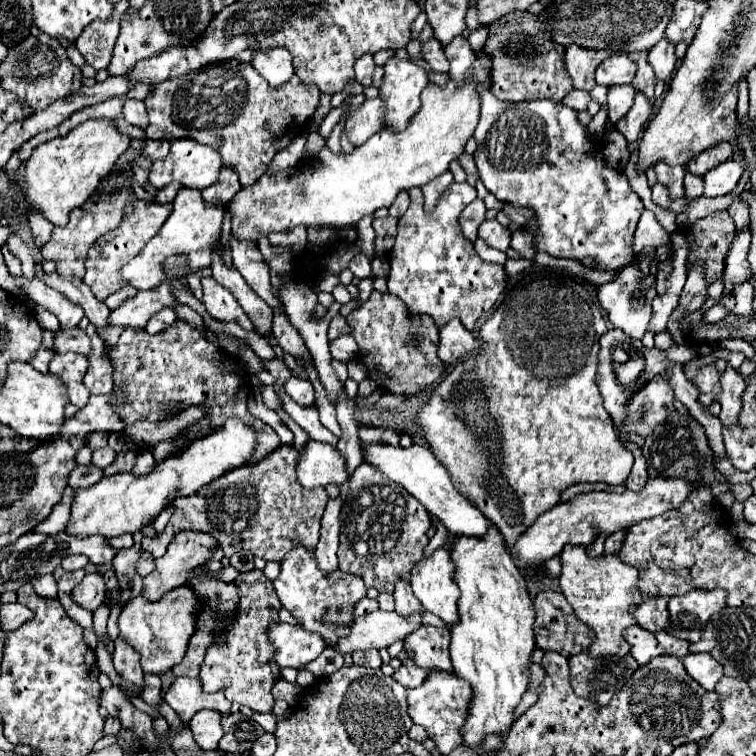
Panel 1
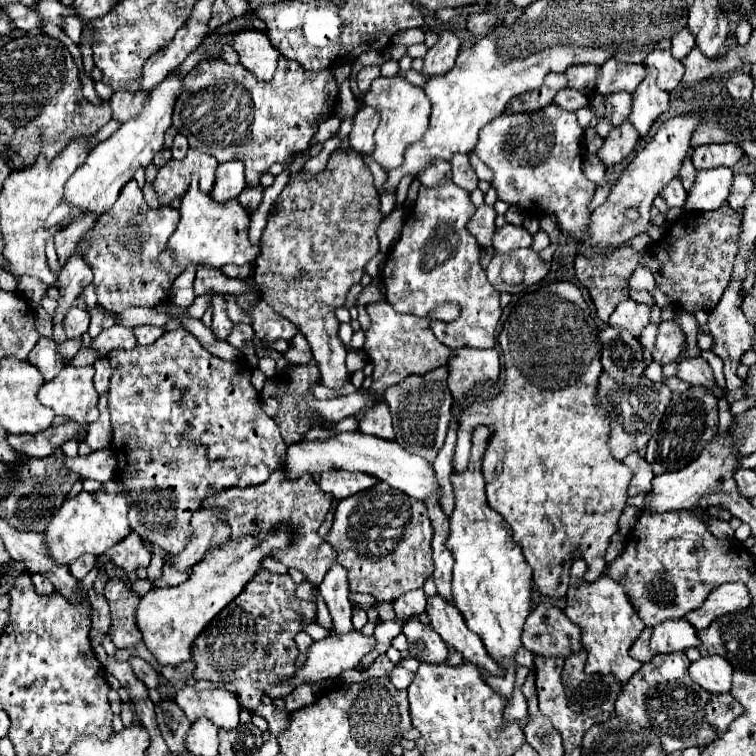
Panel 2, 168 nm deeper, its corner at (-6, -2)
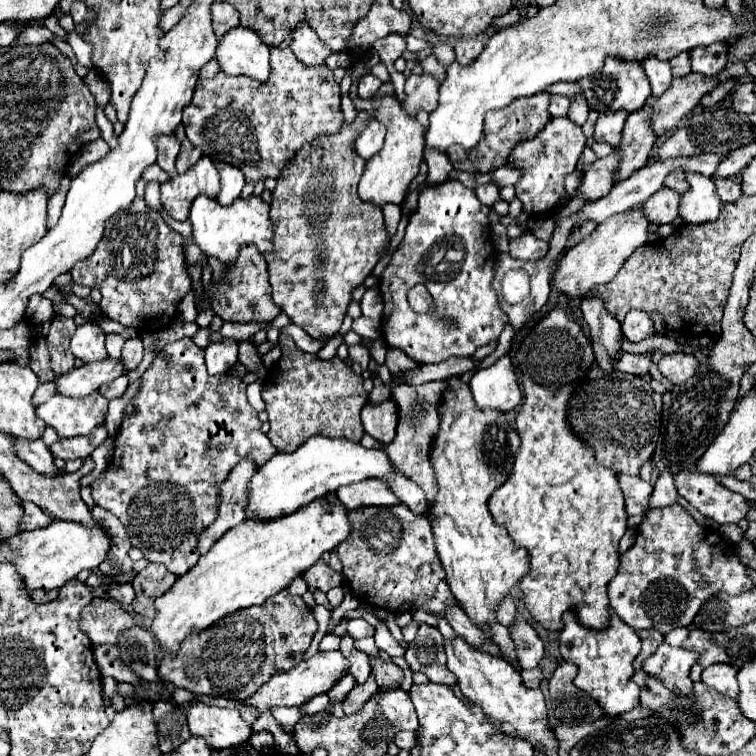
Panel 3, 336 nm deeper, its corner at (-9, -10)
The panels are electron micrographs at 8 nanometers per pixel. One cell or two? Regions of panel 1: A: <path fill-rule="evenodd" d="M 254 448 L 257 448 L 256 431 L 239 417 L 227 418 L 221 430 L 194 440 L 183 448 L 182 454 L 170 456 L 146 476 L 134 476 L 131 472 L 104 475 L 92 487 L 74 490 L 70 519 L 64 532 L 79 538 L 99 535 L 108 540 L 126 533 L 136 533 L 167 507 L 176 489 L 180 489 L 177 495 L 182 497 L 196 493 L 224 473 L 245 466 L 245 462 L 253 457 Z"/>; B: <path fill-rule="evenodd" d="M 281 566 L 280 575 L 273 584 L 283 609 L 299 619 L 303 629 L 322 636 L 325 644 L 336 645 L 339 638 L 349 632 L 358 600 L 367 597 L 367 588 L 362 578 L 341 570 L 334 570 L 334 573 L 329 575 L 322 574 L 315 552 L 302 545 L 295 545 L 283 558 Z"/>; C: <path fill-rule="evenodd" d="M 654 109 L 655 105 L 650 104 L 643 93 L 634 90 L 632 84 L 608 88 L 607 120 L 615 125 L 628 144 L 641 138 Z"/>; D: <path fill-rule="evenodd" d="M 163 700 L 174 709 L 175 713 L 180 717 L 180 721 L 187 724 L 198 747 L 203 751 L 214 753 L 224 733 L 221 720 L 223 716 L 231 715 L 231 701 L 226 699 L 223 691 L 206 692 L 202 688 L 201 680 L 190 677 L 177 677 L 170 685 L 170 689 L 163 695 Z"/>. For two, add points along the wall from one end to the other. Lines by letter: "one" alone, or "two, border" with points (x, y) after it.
A: one
B: one
C: two, border (637, 92), (630, 108), (615, 124)
D: two, border (223, 715), (216, 710), (203, 708), (187, 724)

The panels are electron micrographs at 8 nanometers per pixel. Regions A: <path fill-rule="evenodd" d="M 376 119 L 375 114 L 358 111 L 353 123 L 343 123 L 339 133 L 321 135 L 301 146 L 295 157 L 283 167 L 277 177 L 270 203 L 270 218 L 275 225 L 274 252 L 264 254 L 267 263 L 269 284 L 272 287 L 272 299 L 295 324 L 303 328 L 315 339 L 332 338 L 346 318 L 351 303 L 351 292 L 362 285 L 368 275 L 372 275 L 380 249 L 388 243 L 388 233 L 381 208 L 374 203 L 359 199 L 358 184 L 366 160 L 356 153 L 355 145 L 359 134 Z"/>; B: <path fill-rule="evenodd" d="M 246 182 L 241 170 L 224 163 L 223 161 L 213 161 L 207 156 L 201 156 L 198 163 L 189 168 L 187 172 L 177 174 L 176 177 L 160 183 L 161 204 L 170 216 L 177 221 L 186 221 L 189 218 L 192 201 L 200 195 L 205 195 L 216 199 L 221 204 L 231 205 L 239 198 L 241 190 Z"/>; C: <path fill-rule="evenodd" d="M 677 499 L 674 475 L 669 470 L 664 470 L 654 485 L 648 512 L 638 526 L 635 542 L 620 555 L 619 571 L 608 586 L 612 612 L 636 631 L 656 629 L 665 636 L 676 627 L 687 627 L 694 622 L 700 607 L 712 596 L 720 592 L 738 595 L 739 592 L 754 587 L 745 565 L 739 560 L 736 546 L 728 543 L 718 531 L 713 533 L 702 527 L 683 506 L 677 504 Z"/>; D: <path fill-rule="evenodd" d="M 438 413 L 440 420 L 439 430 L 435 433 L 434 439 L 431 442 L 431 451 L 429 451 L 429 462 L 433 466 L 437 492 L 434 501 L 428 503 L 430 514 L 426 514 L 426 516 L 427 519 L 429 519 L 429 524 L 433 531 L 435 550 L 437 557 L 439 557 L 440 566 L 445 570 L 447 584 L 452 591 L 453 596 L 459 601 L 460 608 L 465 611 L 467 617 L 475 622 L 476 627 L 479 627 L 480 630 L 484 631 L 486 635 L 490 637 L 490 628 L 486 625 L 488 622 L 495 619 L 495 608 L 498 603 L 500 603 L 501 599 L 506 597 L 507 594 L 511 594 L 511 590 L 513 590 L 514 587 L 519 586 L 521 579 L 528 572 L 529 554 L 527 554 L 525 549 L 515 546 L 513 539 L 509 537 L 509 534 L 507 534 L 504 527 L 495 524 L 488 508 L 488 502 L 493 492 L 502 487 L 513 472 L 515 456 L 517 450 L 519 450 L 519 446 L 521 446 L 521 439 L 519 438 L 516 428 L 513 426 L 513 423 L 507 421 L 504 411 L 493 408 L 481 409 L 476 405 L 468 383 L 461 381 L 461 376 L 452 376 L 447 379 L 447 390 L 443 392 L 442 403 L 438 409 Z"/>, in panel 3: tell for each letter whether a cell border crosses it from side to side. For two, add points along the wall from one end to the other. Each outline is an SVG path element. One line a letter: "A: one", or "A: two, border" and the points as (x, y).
A: one
B: two, border (215, 161), (215, 168), (218, 172), (221, 186), (216, 198)
C: two, border (675, 502), (661, 506), (648, 510)
D: one

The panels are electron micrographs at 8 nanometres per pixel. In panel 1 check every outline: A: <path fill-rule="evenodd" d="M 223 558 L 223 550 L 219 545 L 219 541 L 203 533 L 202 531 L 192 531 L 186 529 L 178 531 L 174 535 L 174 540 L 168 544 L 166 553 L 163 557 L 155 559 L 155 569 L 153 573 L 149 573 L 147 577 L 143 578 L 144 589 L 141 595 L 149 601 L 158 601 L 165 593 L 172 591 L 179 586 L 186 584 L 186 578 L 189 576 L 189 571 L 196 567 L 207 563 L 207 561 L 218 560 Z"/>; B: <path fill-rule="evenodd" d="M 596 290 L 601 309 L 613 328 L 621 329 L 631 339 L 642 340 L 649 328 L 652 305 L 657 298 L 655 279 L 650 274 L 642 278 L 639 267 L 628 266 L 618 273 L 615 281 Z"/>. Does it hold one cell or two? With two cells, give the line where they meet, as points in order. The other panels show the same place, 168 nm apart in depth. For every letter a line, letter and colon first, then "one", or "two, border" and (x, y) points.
A: one
B: one

